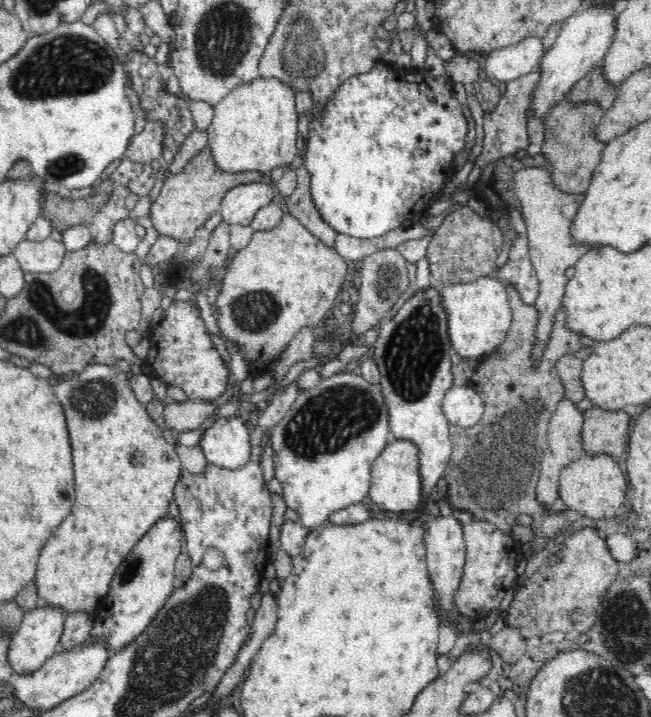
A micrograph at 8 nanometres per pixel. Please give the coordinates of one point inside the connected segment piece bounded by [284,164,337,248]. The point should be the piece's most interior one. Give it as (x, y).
(300, 205)

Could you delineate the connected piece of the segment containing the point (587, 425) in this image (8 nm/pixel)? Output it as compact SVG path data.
M596 406L583 413L582 440L585 454L608 454L618 458L626 451L630 415L623 410L602 410Z

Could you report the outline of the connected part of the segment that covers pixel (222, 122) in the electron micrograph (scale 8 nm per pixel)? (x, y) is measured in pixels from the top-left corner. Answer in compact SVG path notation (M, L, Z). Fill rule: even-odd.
M262 78L235 86L226 97L213 106L214 115L207 132L207 146L212 153L215 165L224 172L260 172L269 173L277 166L290 164L297 154L298 116L295 107L297 92L289 84L277 78Z

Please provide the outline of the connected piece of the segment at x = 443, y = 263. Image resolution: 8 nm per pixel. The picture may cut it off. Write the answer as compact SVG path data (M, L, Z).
M467 205L450 212L431 239L426 259L430 265L431 280L438 287L469 283L476 278L490 276L503 246L501 229L488 216L478 216Z

